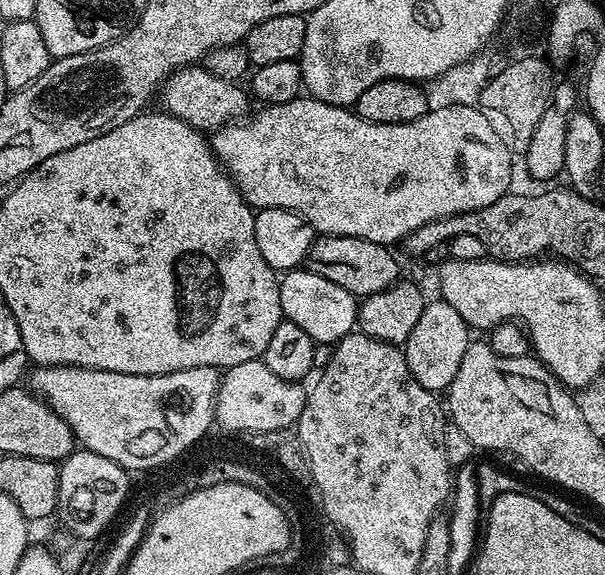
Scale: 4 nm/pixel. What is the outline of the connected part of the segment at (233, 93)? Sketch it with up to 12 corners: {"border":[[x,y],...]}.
{"border":[[203,66],[179,68],[158,104],[191,128],[249,115],[239,83]]}

